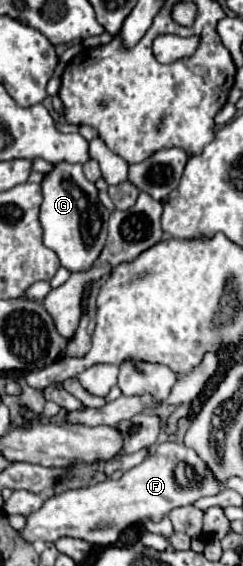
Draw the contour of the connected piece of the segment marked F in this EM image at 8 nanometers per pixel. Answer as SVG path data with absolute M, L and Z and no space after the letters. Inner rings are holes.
M164 442L156 446L142 464L126 470L118 480L108 478L100 484L66 490L48 498L38 512L26 518L26 528L20 534L30 542L56 542L70 536L106 548L116 544L126 528L146 520L160 522L170 510L194 504L198 498L212 496L218 490L218 482L210 476L210 472L206 472L206 464L192 448L176 442Z

